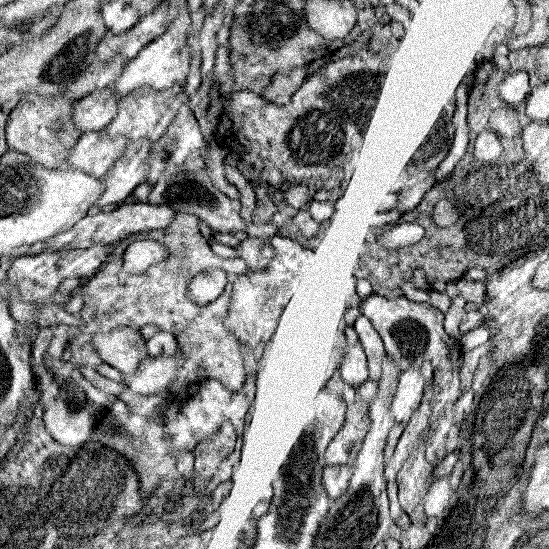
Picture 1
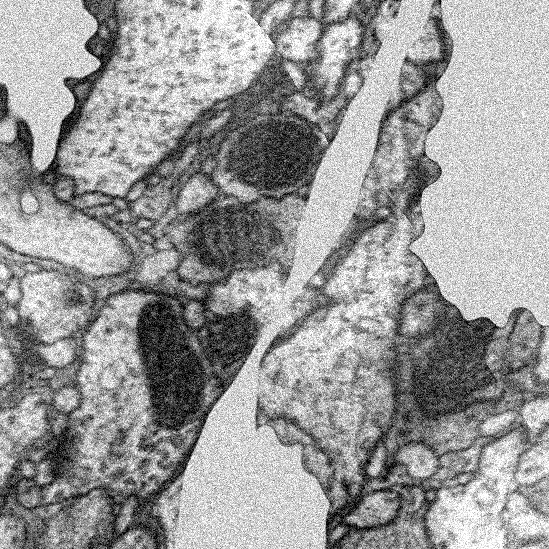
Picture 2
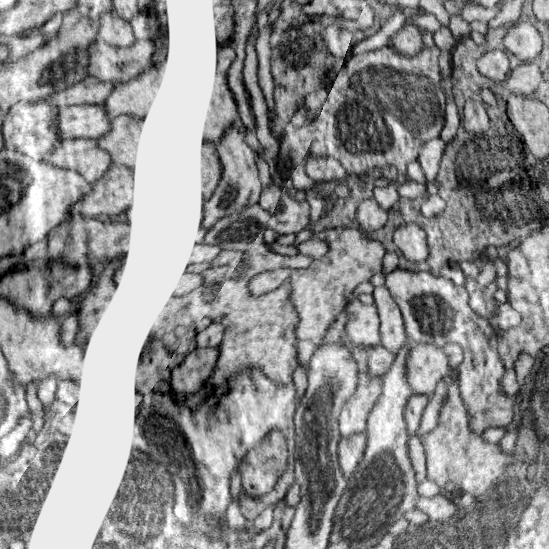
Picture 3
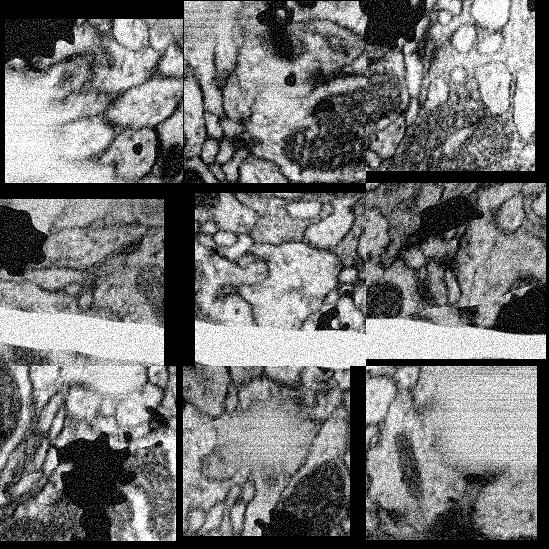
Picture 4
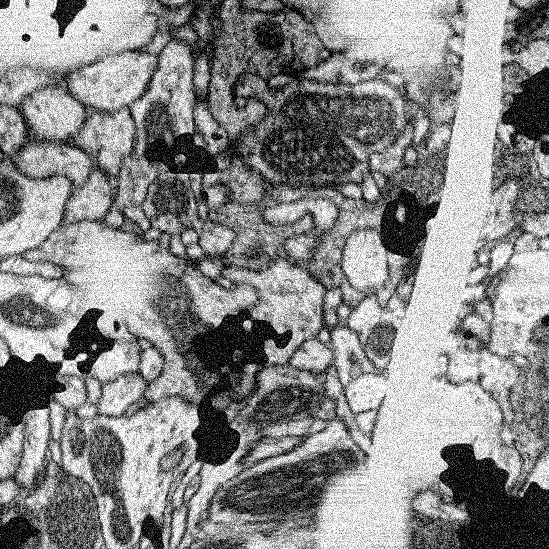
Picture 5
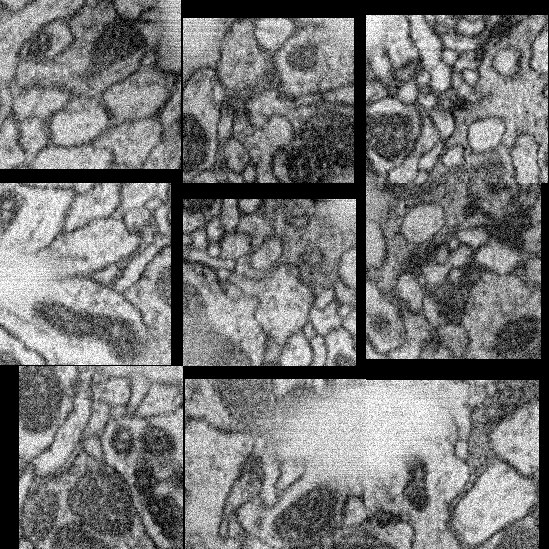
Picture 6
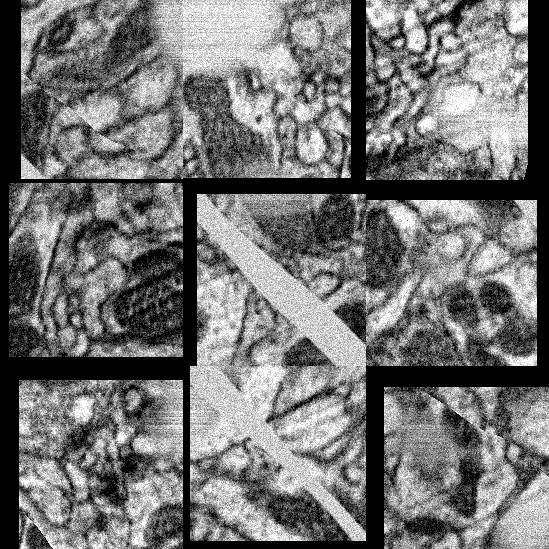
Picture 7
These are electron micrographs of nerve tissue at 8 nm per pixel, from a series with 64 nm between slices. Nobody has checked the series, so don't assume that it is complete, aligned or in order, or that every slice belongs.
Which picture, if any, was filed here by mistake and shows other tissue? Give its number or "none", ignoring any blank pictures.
2

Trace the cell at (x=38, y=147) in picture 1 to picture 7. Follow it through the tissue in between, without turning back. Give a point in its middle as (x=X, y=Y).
(x=72, y=144)

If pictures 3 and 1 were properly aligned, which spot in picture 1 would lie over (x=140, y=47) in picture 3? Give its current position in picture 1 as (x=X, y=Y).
(x=139, y=25)

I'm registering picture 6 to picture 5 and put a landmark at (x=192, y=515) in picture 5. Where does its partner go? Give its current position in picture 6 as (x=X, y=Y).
(x=251, y=538)

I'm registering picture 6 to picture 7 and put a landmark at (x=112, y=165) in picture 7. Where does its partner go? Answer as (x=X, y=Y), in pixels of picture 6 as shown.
(x=65, y=159)

